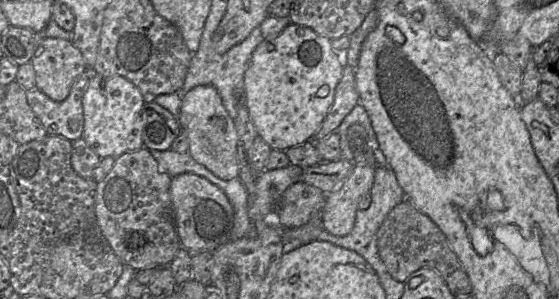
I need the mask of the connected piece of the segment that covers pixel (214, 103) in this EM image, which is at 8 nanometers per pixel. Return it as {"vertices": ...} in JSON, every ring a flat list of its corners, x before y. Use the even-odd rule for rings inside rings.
{"vertices":[[212,86,192,88,181,100,178,121,189,142,188,153,199,164,222,180,239,178,237,132,218,91]]}

